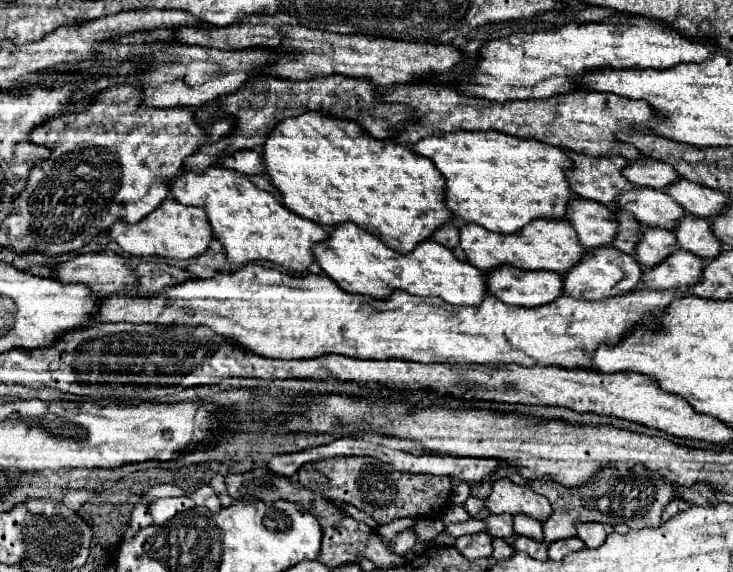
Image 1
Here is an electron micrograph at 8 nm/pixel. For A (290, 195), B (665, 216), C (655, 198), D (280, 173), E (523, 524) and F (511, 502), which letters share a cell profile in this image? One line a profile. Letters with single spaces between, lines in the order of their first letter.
A D
B C
E
F

